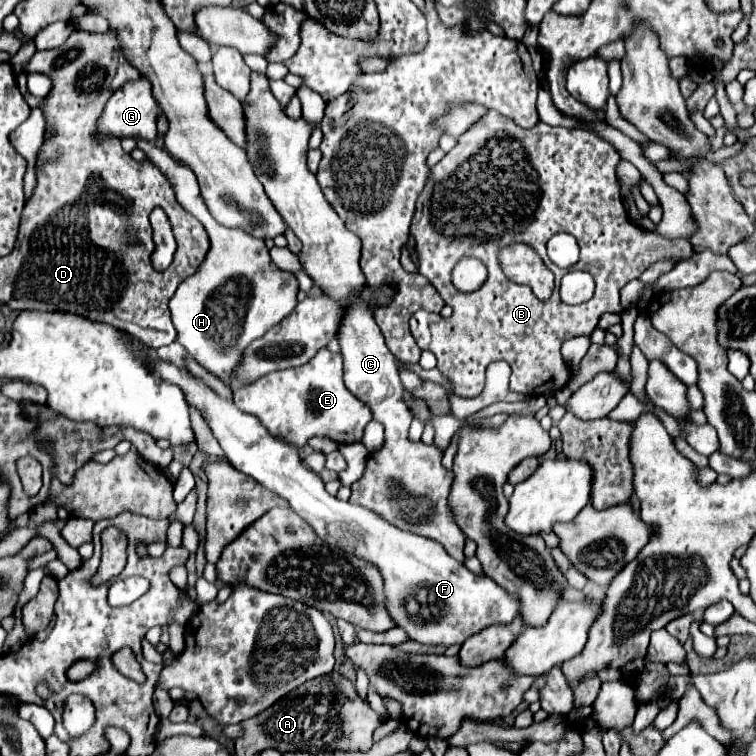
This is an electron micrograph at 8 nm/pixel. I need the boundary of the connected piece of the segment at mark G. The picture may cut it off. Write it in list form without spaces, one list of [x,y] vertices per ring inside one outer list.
[[[140,77],[138,81],[130,81],[124,87],[120,87],[106,103],[102,115],[96,121],[96,133],[94,137],[98,141],[116,137],[116,139],[124,139],[124,137],[132,137],[132,139],[144,139],[144,141],[154,141],[156,139],[156,115],[158,115],[158,105],[152,97],[152,89],[150,83]]]

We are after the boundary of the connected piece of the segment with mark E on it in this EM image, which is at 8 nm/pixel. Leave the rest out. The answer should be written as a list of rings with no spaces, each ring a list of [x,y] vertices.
[[[320,349],[314,361],[298,369],[274,371],[234,393],[234,405],[262,421],[278,439],[290,445],[306,445],[310,437],[328,437],[336,443],[362,441],[364,427],[372,421],[366,403],[354,397],[342,381],[342,355]]]

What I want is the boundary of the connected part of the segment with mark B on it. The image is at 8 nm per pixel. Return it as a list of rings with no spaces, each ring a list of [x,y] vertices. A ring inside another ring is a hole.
[[[488,111],[486,117],[464,135],[460,135],[460,143],[432,167],[430,179],[416,203],[410,235],[416,241],[414,249],[418,253],[418,267],[422,269],[420,273],[432,281],[440,297],[444,297],[446,305],[454,309],[454,315],[450,319],[442,319],[439,314],[419,310],[410,318],[410,329],[418,341],[418,347],[428,349],[436,355],[438,367],[454,383],[456,395],[478,397],[484,391],[486,367],[492,361],[506,361],[510,365],[509,388],[514,392],[544,395],[562,389],[570,379],[570,371],[560,355],[560,345],[566,339],[590,335],[598,325],[602,313],[622,313],[620,289],[628,281],[640,277],[652,263],[672,259],[672,255],[676,261],[692,257],[694,251],[690,251],[688,239],[662,239],[654,231],[642,229],[630,221],[620,201],[620,187],[616,183],[618,161],[618,151],[594,131],[550,127],[542,121],[532,129],[522,129],[500,113]],[[560,231],[576,237],[580,245],[580,261],[572,265],[572,269],[592,271],[592,277],[596,281],[594,297],[580,305],[562,303],[559,294],[560,279],[570,269],[556,267],[546,255],[546,241]],[[518,241],[532,243],[532,249],[554,273],[554,295],[548,301],[538,299],[528,285],[518,285],[504,277],[498,261],[498,249],[506,247],[506,243]],[[462,257],[478,257],[488,269],[488,279],[484,281],[482,289],[474,293],[458,293],[450,281],[450,273]]]

